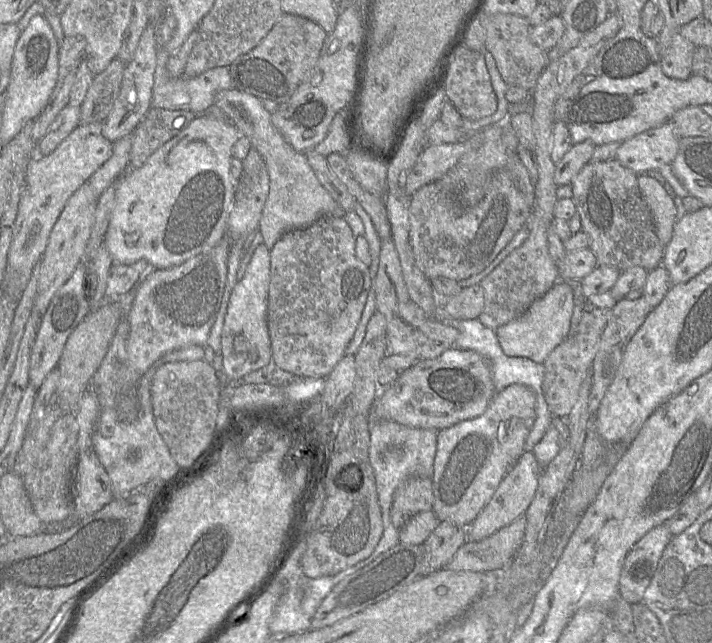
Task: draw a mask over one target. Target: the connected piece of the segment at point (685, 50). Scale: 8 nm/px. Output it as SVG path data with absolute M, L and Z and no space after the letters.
M680 33L674 35L661 52L663 73L674 79L685 80L692 75L692 58L696 46Z

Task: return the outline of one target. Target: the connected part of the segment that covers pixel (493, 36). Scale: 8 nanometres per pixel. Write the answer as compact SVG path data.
M484 9L478 19L485 31L485 47L496 62L503 81L508 86L519 86L533 90L537 80L548 65L548 51L536 46L530 39L531 24L528 19L514 14L487 14Z

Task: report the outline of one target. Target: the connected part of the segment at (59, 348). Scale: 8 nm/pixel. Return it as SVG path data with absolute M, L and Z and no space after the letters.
M83 260L76 266L71 277L53 296L43 314L30 358L29 384L39 388L46 376L58 366L65 344L80 322L91 312L87 295L87 265Z

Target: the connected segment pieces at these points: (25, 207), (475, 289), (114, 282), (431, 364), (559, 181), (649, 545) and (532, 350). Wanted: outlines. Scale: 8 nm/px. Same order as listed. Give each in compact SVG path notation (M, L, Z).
M103 122L79 124L52 153L33 157L27 166L7 256L7 268L21 276L23 291L65 204L112 154L113 142L103 136L102 126Z
M480 284L462 288L459 294L442 304L455 321L476 319L484 308L484 290Z
M143 259L131 264L113 262L107 277L106 297L117 299L131 290L147 265Z
M450 348L436 358L420 360L392 384L380 388L374 417L439 432L481 416L496 393L490 367L481 355L471 350Z
M590 140L572 145L555 165L554 182L556 186L571 185L572 180L582 167L590 162L596 147Z
M662 523L648 531L629 550L618 583L619 593L626 602L631 605L643 602L644 593L672 537L667 525Z
M559 280L545 295L535 300L522 316L496 330L504 354L544 364L551 352L569 334L573 309L573 289L569 283Z

